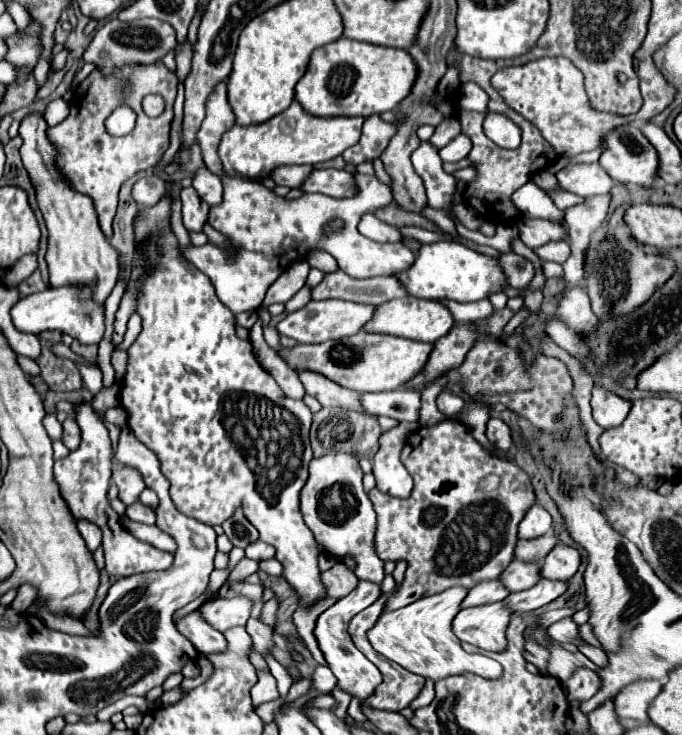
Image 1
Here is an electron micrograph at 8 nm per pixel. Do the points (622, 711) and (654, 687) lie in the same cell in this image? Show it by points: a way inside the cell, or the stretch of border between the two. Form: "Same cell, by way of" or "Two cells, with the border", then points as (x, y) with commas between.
Same cell, by way of (634, 707)

